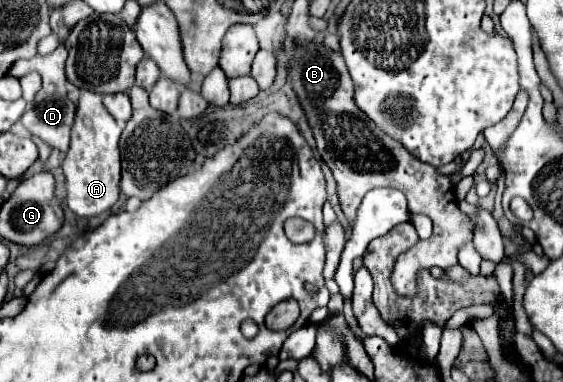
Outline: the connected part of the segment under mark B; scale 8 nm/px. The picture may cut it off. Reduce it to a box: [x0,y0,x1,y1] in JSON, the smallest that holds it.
[289,42,473,294]

